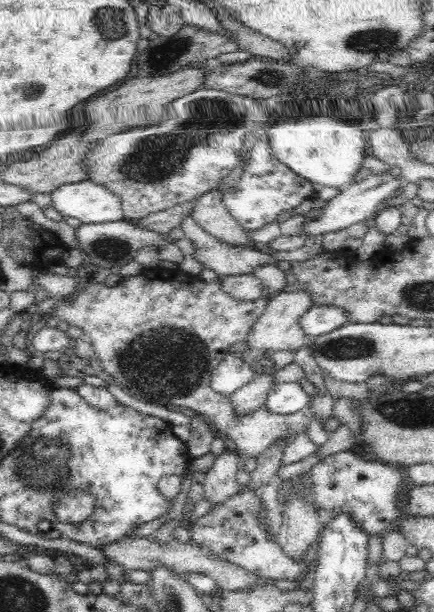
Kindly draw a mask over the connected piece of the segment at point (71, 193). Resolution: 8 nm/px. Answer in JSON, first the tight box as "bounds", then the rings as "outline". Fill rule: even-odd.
{"bounds":[50,179,122,224],"outline":[[[89,179],[58,186],[50,194],[52,206],[64,216],[85,224],[115,222],[122,218],[120,198]]]}

